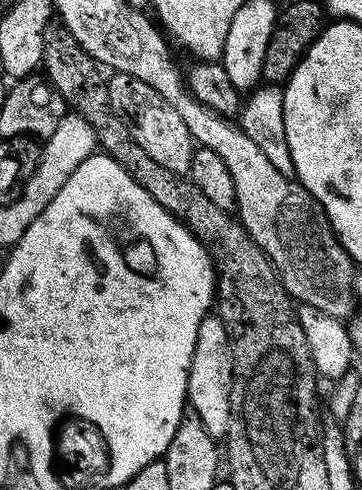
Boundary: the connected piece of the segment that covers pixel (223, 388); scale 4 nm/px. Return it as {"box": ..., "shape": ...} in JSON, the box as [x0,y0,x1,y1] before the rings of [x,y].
{"box":[186,314,232,437],"shape":[[[217,314],[207,315],[204,321],[200,321],[200,333],[196,333],[196,345],[192,353],[190,362],[190,376],[186,393],[189,406],[193,414],[197,415],[198,420],[208,429],[208,433],[215,437],[225,436],[228,425],[230,424],[230,382],[232,381],[232,353],[230,352],[230,338],[224,329],[221,319]]]}

